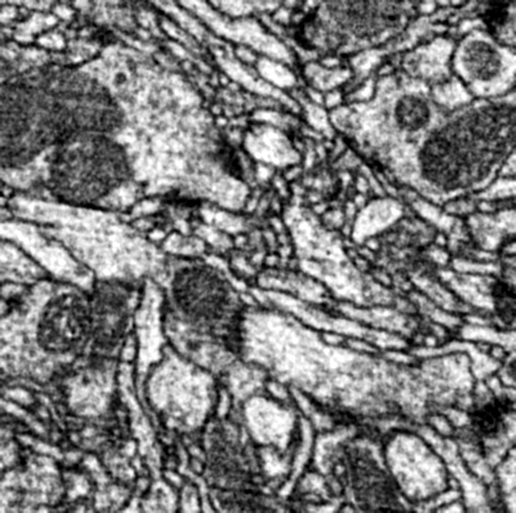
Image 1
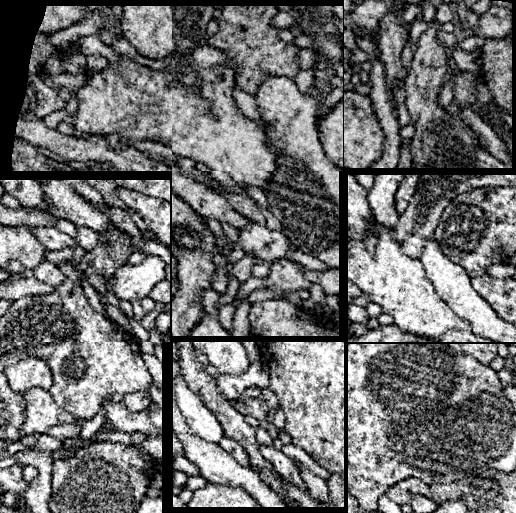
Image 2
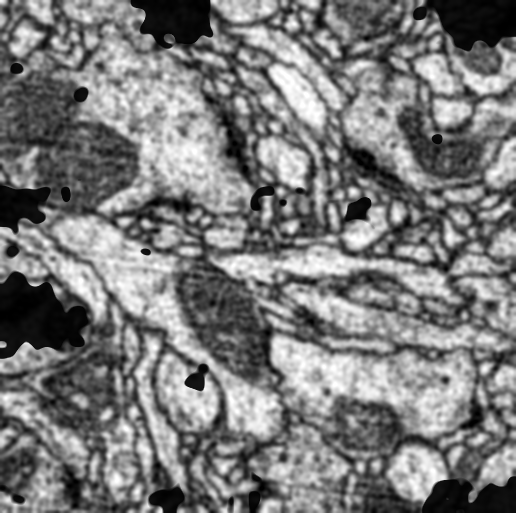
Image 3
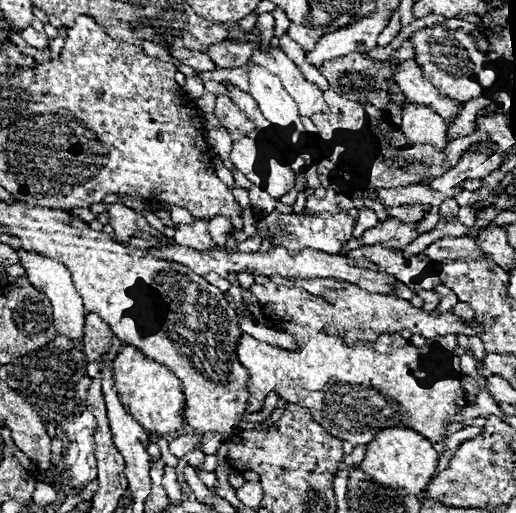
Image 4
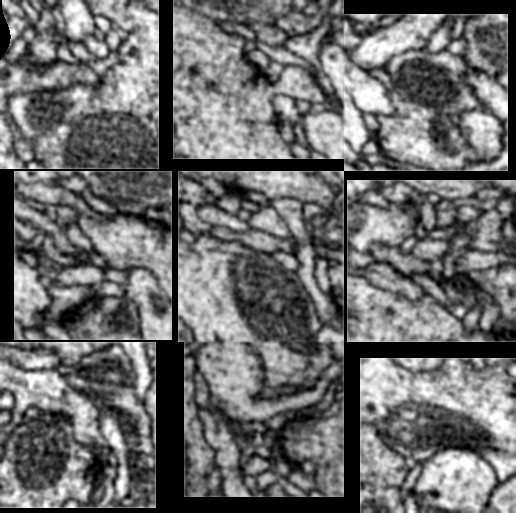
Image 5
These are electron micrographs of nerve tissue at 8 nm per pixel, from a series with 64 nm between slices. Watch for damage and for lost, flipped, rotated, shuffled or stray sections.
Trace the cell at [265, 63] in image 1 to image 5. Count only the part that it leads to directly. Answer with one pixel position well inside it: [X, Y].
[344, 117]

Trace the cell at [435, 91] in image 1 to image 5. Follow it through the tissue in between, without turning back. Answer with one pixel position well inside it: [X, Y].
[480, 126]

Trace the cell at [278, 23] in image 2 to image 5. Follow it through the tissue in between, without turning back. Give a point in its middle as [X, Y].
[306, 483]

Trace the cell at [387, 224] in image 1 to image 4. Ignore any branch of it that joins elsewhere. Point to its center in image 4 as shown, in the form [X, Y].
[327, 234]

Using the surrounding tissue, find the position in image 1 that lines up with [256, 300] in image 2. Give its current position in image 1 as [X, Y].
[246, 208]

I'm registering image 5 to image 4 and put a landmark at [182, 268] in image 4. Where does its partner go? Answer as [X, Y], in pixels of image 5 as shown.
[255, 249]

